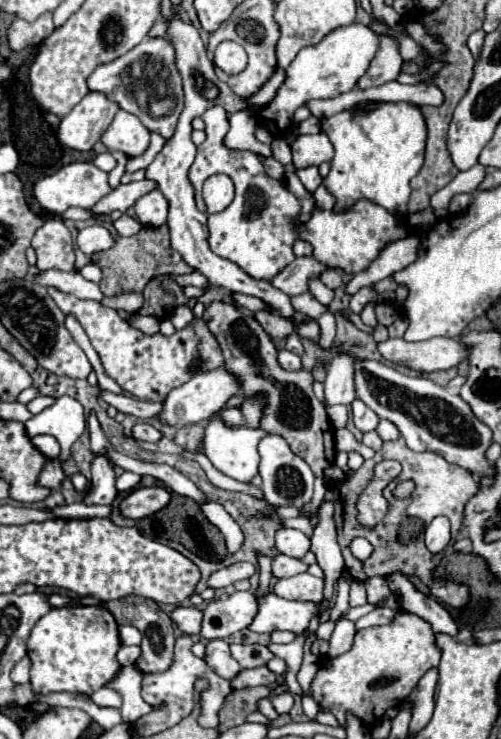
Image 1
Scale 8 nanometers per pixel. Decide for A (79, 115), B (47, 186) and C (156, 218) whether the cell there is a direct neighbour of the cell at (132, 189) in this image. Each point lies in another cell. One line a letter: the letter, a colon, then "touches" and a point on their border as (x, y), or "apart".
A: apart
B: touches (99, 199)
C: touches (143, 195)

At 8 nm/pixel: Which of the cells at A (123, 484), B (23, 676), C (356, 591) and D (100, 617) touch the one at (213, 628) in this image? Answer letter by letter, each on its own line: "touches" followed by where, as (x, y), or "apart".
A: apart
B: apart
C: apart
D: apart

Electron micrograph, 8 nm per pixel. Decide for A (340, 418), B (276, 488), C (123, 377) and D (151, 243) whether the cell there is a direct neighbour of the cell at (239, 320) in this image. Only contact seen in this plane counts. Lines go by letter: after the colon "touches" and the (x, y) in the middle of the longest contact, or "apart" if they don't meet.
A: touches (328, 417)
B: touches (293, 452)
C: touches (215, 340)
D: apart

